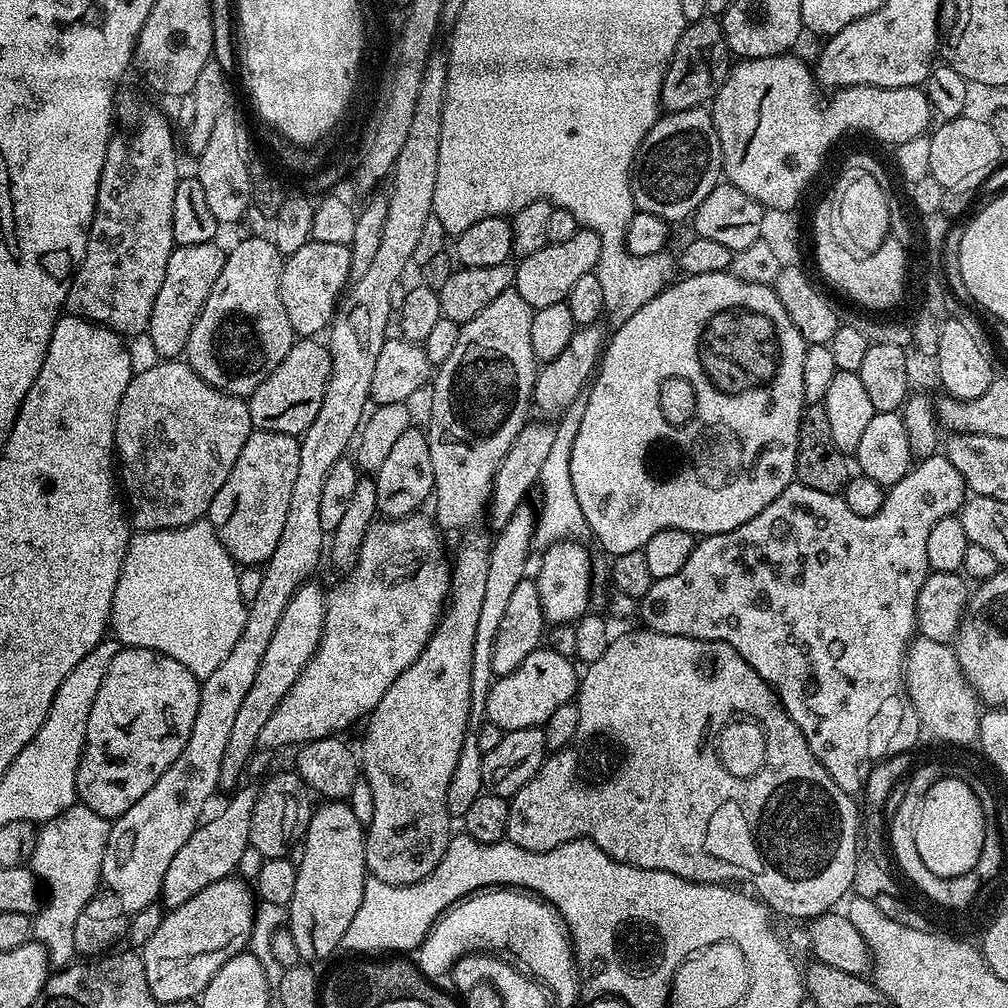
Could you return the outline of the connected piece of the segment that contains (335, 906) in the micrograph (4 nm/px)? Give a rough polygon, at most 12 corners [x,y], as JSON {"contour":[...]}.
{"contour":[[313,811],[286,928],[301,961],[341,947],[362,902],[365,825]]}

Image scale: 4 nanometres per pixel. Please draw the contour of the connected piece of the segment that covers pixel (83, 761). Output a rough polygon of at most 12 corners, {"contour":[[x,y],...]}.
{"contour":[[121,647],[90,706],[79,803],[121,816],[194,730],[182,662]]}

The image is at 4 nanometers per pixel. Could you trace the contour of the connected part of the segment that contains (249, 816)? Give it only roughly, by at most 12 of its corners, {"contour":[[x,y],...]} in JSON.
{"contour":[[237,787],[182,842],[162,878],[171,910],[225,880],[250,850],[260,789]]}

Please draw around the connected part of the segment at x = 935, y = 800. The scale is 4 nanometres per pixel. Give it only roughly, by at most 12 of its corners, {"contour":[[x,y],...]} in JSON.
{"contour":[[945,775],[916,808],[918,858],[942,878],[980,864],[986,819]]}

